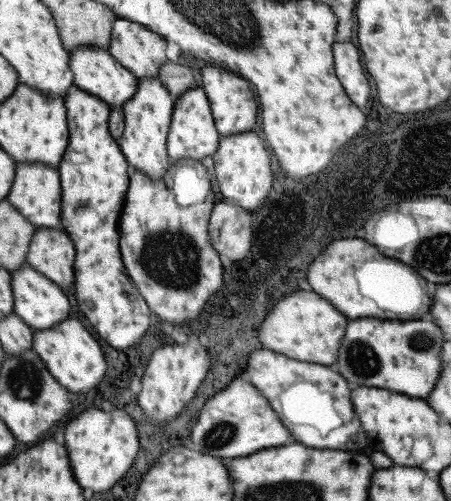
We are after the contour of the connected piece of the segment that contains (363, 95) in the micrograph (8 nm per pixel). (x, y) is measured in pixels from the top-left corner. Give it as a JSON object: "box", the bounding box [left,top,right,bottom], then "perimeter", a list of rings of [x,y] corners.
{"box":[332,40,370,108],"perimeter":[[[334,40],[332,43],[332,56],[334,60],[334,72],[340,80],[346,96],[358,108],[364,108],[370,96],[370,86],[360,70],[360,61],[356,48],[350,41],[340,42]]]}

